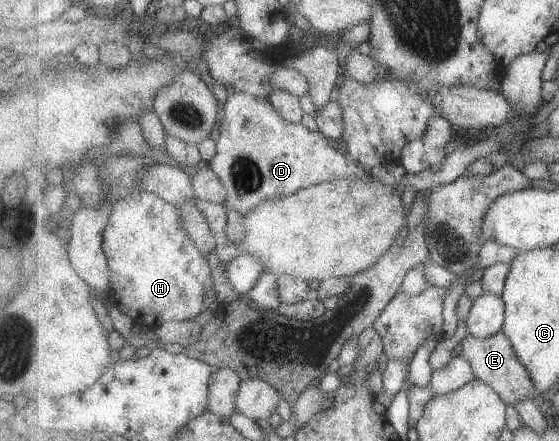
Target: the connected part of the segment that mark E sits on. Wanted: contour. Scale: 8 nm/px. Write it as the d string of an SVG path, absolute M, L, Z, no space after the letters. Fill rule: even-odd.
M503 330L494 334L493 337L484 338L484 340L466 333L460 342L461 351L459 354L470 360L476 377L486 382L490 388L497 390L508 406L513 407L518 402L522 402L524 398L532 398L535 395L534 390L538 390L538 388L532 382L530 370L522 364L517 351L514 350L513 342Z

